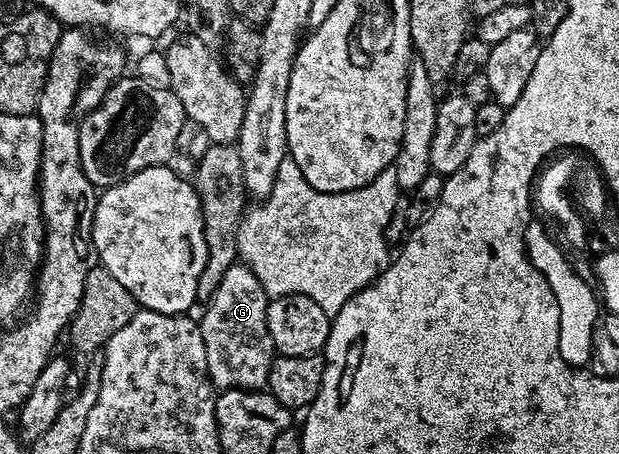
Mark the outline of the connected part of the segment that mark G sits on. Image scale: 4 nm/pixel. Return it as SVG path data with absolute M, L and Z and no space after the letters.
M237 262L222 274L222 282L207 300L204 317L198 323L202 342L206 346L208 376L213 389L246 388L264 390L268 387L268 375L274 359L272 339L266 326L266 310L269 296L262 290L262 282L243 264Z

